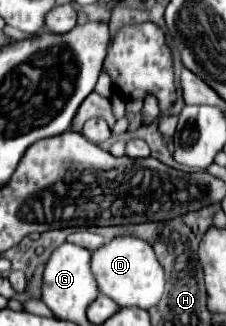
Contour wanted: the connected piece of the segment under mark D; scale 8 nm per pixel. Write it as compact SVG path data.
M118 236L100 246L92 252L90 258L90 270L96 278L100 294L112 298L118 306L136 306L142 310L148 310L150 306L158 304L158 298L162 298L164 290L164 270L154 258L154 250L148 242L142 242L134 236Z

